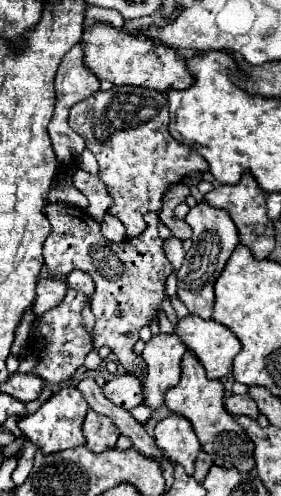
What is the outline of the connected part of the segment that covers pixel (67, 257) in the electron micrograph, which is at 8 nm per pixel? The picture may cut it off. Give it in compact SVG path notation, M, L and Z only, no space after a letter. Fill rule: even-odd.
M56 202L48 204L44 212L52 224L52 232L44 244L44 264L48 266L50 274L66 276L74 269L84 270L96 284L96 290L90 298L92 312L96 316L94 348L98 350L102 346L110 346L126 374L144 380L146 366L142 356L134 352L134 344L140 328L154 318L154 310L166 296L164 284L174 270L164 254L164 242L158 236L160 218L152 216L142 236L130 238L124 244L113 244L102 236L99 223L78 206Z

